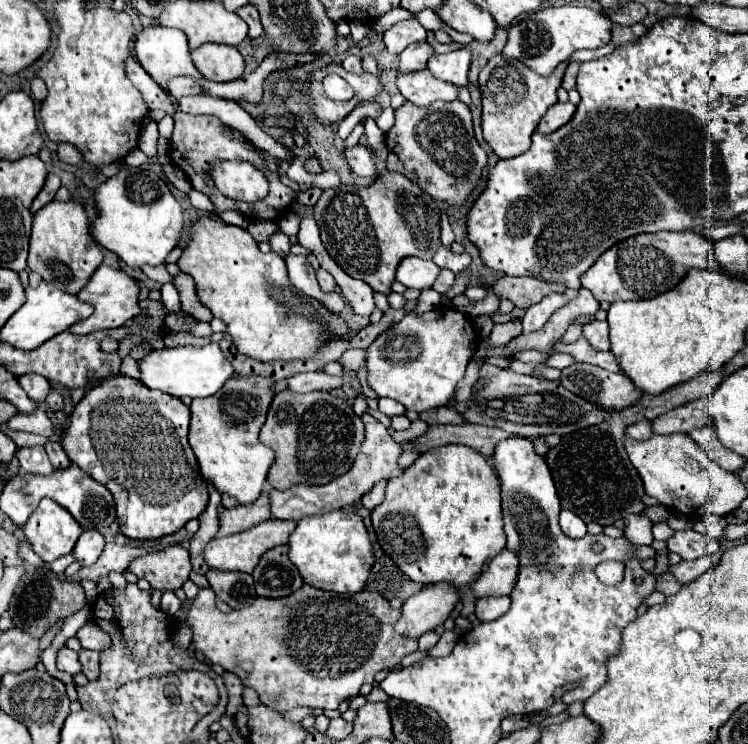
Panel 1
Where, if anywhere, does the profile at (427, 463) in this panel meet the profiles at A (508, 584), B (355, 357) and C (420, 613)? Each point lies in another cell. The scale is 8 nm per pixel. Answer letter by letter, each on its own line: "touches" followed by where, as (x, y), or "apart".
A: touches (486, 565)
B: apart
C: touches (443, 581)

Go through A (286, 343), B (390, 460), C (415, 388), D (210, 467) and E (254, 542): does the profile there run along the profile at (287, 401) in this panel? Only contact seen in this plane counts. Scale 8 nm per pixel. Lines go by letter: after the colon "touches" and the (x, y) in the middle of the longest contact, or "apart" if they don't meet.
A: apart
B: touches (334, 478)
C: apart
D: touches (266, 444)
E: apart

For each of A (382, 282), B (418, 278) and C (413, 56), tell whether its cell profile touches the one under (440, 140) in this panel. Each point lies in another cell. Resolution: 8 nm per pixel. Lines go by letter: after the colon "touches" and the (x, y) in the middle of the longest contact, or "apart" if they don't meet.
A: touches (419, 185)
B: apart
C: apart

